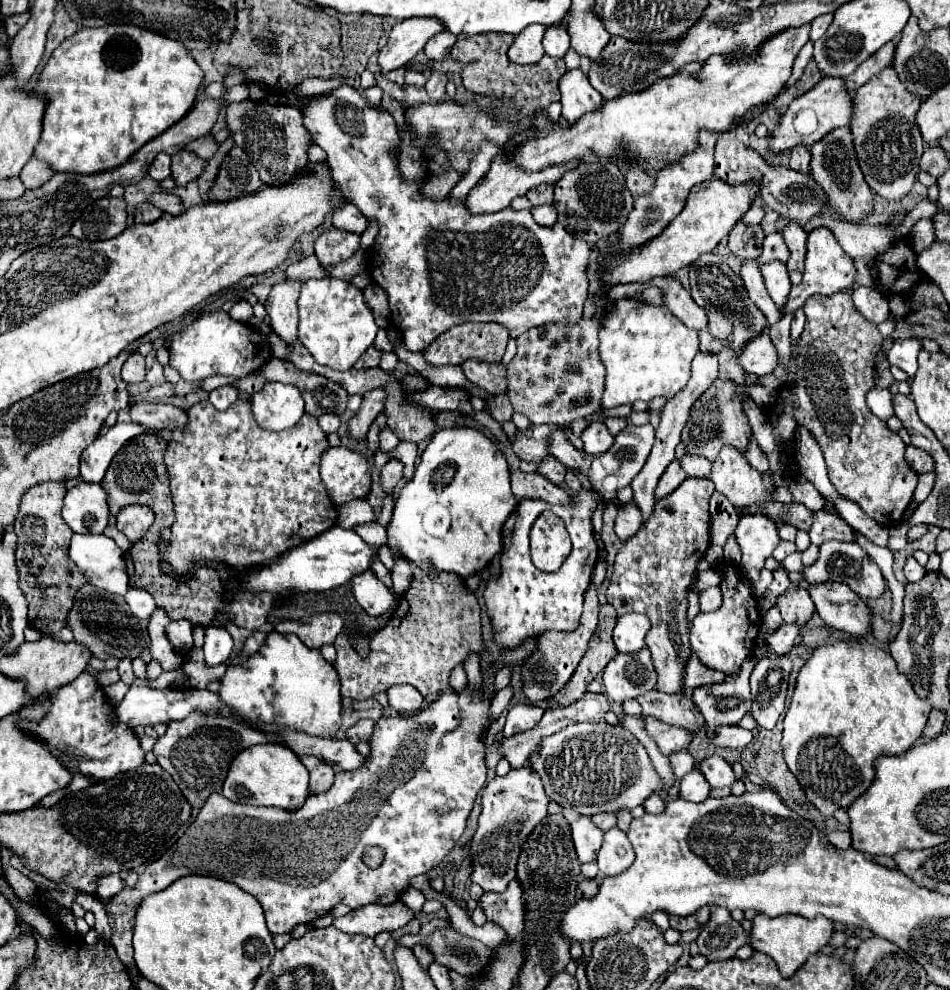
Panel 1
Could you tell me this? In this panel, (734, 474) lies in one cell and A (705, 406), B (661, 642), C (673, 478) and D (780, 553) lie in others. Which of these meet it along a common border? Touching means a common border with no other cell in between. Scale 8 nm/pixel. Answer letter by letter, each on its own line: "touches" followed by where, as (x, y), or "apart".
A: touches (731, 446)
B: touches (713, 483)
C: apart
D: apart

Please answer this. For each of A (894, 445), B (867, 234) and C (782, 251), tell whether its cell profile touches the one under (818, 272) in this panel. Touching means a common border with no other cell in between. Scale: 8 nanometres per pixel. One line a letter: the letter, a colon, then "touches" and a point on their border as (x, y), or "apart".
A: touches (821, 294)
B: touches (836, 237)
C: apart

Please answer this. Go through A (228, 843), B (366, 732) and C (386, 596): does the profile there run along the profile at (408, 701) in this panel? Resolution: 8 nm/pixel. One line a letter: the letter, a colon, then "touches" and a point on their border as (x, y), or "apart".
A: touches (414, 713)
B: apart
C: apart

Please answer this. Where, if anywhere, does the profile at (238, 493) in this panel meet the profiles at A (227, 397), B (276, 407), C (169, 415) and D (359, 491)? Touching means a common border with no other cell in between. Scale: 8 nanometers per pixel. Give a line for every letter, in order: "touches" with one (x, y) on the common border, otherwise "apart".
A: touches (217, 408)
B: touches (273, 430)
C: touches (184, 428)
D: touches (322, 480)

